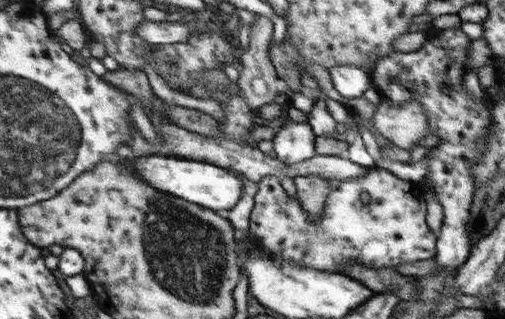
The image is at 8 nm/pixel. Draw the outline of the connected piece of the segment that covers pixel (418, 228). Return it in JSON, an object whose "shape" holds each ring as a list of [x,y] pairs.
{"shape":[[[371,168],[363,178],[354,181],[341,182],[334,178],[331,182],[331,194],[324,202],[324,212],[320,220],[308,218],[304,206],[296,199],[288,198],[281,186],[279,178],[274,175],[262,177],[258,184],[258,192],[254,198],[254,207],[250,213],[248,237],[260,249],[280,254],[286,261],[296,263],[302,267],[314,267],[316,270],[328,273],[340,273],[344,265],[352,265],[354,261],[361,261],[364,267],[380,269],[382,267],[396,268],[404,262],[416,262],[432,259],[436,254],[436,236],[431,227],[426,224],[426,200],[421,188],[414,188],[414,184],[398,177],[386,169]]]}

